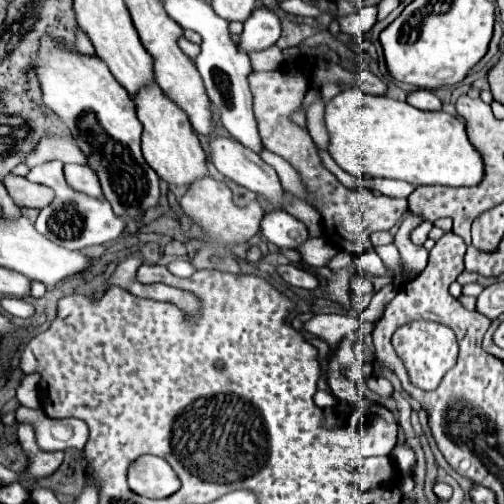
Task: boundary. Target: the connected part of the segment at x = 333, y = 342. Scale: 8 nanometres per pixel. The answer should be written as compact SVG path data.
M319 314L305 324L305 330L323 338L331 346L331 350L337 352L341 338L359 326L361 326L361 318L343 316L343 314Z

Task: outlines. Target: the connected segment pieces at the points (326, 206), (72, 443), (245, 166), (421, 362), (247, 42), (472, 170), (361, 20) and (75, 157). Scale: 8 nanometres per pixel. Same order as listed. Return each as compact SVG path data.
M301 56L295 62L285 62L281 70L273 72L251 72L249 74L249 86L253 94L253 110L259 126L261 140L265 142L267 150L279 154L285 158L297 172L301 172L301 180L305 186L309 186L313 206L321 212L323 224L325 224L325 236L331 244L339 246L341 250L347 250L351 254L361 254L367 248L371 248L369 236L373 232L391 230L399 222L399 218L407 210L407 200L389 198L389 196L375 196L367 188L347 188L343 186L321 162L319 150L309 136L305 128L295 124L291 116L299 110L303 96L307 94L309 82L311 82L313 64Z
M19 406L17 422L27 422L33 426L37 436L37 446L45 452L77 448L83 450L87 442L87 426L81 424L81 420L67 418L47 418L43 410L31 410L25 406Z
M217 136L217 138L211 138L211 162L215 164L215 168L221 174L225 174L233 182L249 188L251 192L263 196L267 200L267 204L271 204L273 208L283 208L283 188L281 188L281 182L277 178L277 172L269 164L265 164L259 154L241 146L237 140Z
M417 320L401 326L393 334L393 348L395 354L401 358L409 374L409 380L423 390L433 390L441 382L443 374L447 374L457 364L457 354L459 354L459 346L453 330L449 330L445 324L425 322L425 320Z
M257 4L249 20L245 20L245 28L241 32L239 46L245 52L263 50L263 48L273 46L279 36L281 36L279 14L265 4Z
M394 83L388 84L385 96L369 96L359 88L343 90L325 106L325 124L329 130L329 154L353 176L383 176L405 180L413 186L477 186L485 176L481 152L469 142L465 124L445 110L419 110L407 104L406 92Z
M363 6L361 10L339 18L341 30L351 36L361 36L377 22L377 6Z
M45 136L45 138L41 138L39 146L31 154L27 154L25 164L29 168L33 168L33 166L43 164L47 160L85 164L83 152L77 148L73 138L67 138L67 136Z

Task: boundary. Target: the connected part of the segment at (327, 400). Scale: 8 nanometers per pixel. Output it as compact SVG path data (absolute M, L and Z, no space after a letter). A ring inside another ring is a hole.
M317 390L317 394L315 394L315 404L317 406L321 406L321 408L333 408L335 406L335 396L331 394L331 392L327 392L327 390Z

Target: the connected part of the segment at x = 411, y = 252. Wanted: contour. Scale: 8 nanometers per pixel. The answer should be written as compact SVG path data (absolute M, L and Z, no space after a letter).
M407 214L395 234L395 240L393 244L399 248L401 252L401 258L405 262L405 266L409 270L415 270L415 272L421 272L425 266L427 266L427 260L429 260L429 250L425 250L425 246L415 246L409 238L411 230L421 224L423 218L419 218L417 214Z

